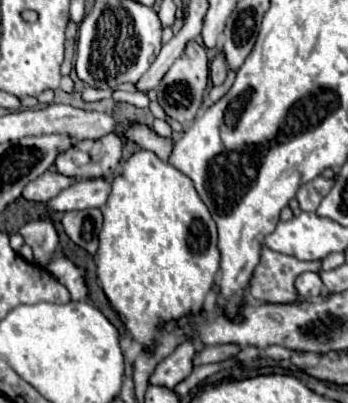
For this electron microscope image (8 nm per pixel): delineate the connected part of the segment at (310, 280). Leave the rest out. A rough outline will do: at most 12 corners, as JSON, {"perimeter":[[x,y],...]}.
{"perimeter":[[302,272],[296,278],[300,300],[312,300],[322,292],[318,274]]}

